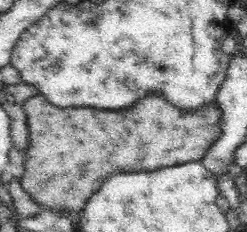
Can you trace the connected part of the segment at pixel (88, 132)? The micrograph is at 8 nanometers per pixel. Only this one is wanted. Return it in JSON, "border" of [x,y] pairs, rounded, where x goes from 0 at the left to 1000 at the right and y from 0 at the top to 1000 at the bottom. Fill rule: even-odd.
{"border":[[[166,401],[150,414],[117,418],[97,448],[97,478],[109,496],[113,565],[117,565],[117,621],[105,638],[109,690],[101,690],[101,746],[85,759],[81,784],[101,828],[126,836],[134,862],[158,879],[158,888],[198,892],[215,905],[243,909],[279,927],[291,909],[332,909],[344,875],[409,810],[417,793],[417,767],[441,767],[457,750],[482,750],[482,741],[619,741],[688,716],[725,716],[753,698],[814,694],[854,625],[891,591],[895,578],[895,478],[879,435],[830,440],[814,466],[737,470],[700,457],[688,440],[676,440],[660,414],[628,414],[628,405],[603,405],[603,422],[579,422],[563,440],[547,440],[538,457],[506,466],[506,474],[360,474],[360,466],[231,466],[211,440],[198,440]]]}

